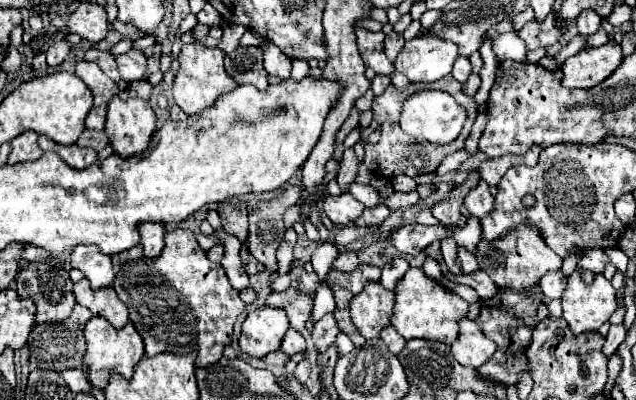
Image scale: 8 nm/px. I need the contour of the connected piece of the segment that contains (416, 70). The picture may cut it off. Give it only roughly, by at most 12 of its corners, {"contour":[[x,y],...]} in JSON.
{"contour":[[435,36],[405,42],[395,70],[415,84],[451,72],[453,42]]}

